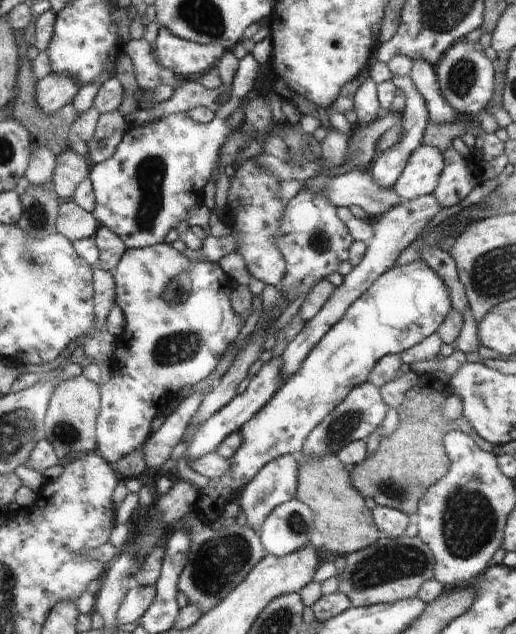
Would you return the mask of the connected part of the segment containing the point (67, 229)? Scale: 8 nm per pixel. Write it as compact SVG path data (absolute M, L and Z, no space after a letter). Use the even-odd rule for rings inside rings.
M73 201L61 206L58 231L75 243L77 240L89 239L98 232L98 219L80 204Z

